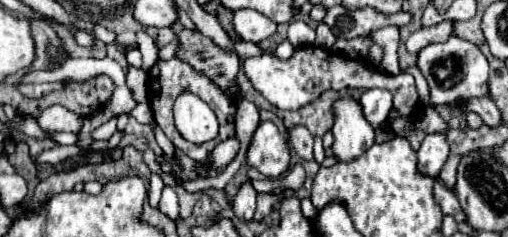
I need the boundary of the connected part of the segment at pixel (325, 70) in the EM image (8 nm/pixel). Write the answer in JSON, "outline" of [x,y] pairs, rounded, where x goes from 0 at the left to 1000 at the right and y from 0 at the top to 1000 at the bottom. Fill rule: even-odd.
{"outline":[[[610,190],[610,198],[594,198],[583,207],[579,232],[567,257],[551,257],[543,232],[512,232],[512,241],[488,241],[476,266],[476,300],[484,308],[484,325],[496,342],[500,376],[512,384],[539,451],[547,460],[591,460],[594,443],[610,435],[614,418],[622,418],[634,384],[657,367],[661,384],[681,376],[681,367],[752,367],[776,392],[776,460],[768,468],[764,511],[752,527],[752,561],[740,561],[740,595],[760,595],[772,586],[776,561],[764,536],[764,519],[776,494],[799,485],[799,494],[819,494],[827,477],[827,443],[823,443],[823,392],[815,367],[815,325],[807,308],[787,308],[787,316],[764,316],[752,300],[732,291],[720,257],[713,249],[685,249],[677,232],[661,232],[646,207]]]}

